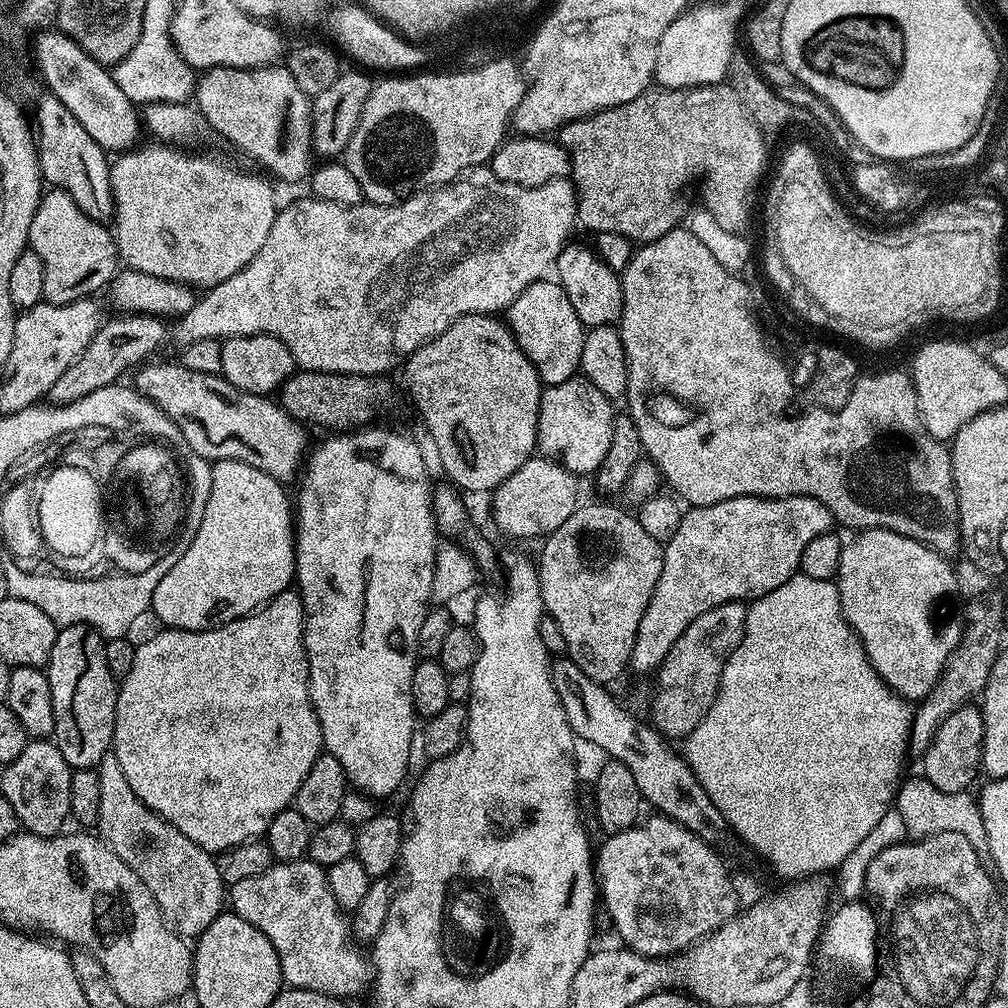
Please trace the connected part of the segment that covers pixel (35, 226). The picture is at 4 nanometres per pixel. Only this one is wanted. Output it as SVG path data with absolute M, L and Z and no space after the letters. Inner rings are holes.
M49 187L41 195L38 210L30 222L28 248L41 259L44 267L43 299L47 303L69 304L82 300L112 283L118 271L116 238L104 228L107 227L86 215L78 202L62 189Z

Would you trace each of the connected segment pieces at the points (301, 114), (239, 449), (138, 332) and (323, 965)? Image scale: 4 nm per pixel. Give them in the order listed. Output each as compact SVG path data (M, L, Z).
M265 66L262 68L209 68L195 81L194 103L199 108L200 113L206 118L206 122L212 128L213 133L217 137L221 136L224 140L229 140L236 147L241 148L252 159L258 160L277 181L285 180L288 184L296 184L299 180L307 181L310 173L313 171L314 153L312 151L312 101L298 86L298 82L294 82L294 74L290 74L287 66Z
M145 363L139 369L134 387L143 396L153 400L182 430L182 438L190 442L190 450L198 453L203 460L241 460L281 482L295 481L309 451L309 429L299 420L295 420L285 408L281 408L275 399L259 396L249 392L239 392L234 385L217 374L198 374L198 370L190 370L184 364L150 364Z
M127 313L114 316L114 319L108 319L101 323L99 330L95 332L95 337L89 342L86 350L79 355L79 358L66 368L64 374L58 381L54 382L49 392L49 399L55 405L69 404L72 401L77 401L78 398L86 397L86 395L93 393L94 390L105 388L119 381L120 377L130 366L143 363L150 352L156 351L164 342L167 334L169 337L170 328L161 317L142 315L140 313Z
M305 858L276 862L262 874L257 874L255 878L245 878L242 882L231 885L230 908L236 915L246 918L250 926L262 930L266 938L270 938L280 959L280 974L287 987L305 988L341 998L360 996L363 992L365 995L370 984L369 961L365 953L363 956L359 952L361 949L355 943L348 944L349 917L330 890L327 871L319 864L315 864L313 860Z

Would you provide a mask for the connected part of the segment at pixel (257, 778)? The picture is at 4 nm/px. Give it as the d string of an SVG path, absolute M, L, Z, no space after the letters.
M296 590L278 594L252 615L231 620L216 628L207 628L201 632L177 628L160 630L157 636L150 637L145 644L136 644L134 666L130 674L126 674L126 678L118 684L116 721L110 752L118 758L118 766L122 766L126 782L130 782L130 790L134 790L141 802L150 806L150 810L157 812L163 820L182 830L182 834L186 834L190 842L213 854L263 837L270 822L274 822L274 814L295 801L298 786L302 786L302 778L310 774L310 766L314 766L316 759L322 755L323 746L322 730L308 689L308 655L304 649L304 603Z

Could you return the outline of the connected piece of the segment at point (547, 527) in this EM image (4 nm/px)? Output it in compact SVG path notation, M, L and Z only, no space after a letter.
M534 454L491 493L492 520L497 530L516 540L530 540L534 536L546 538L576 512L576 483L578 480L573 472L563 468L558 461Z

